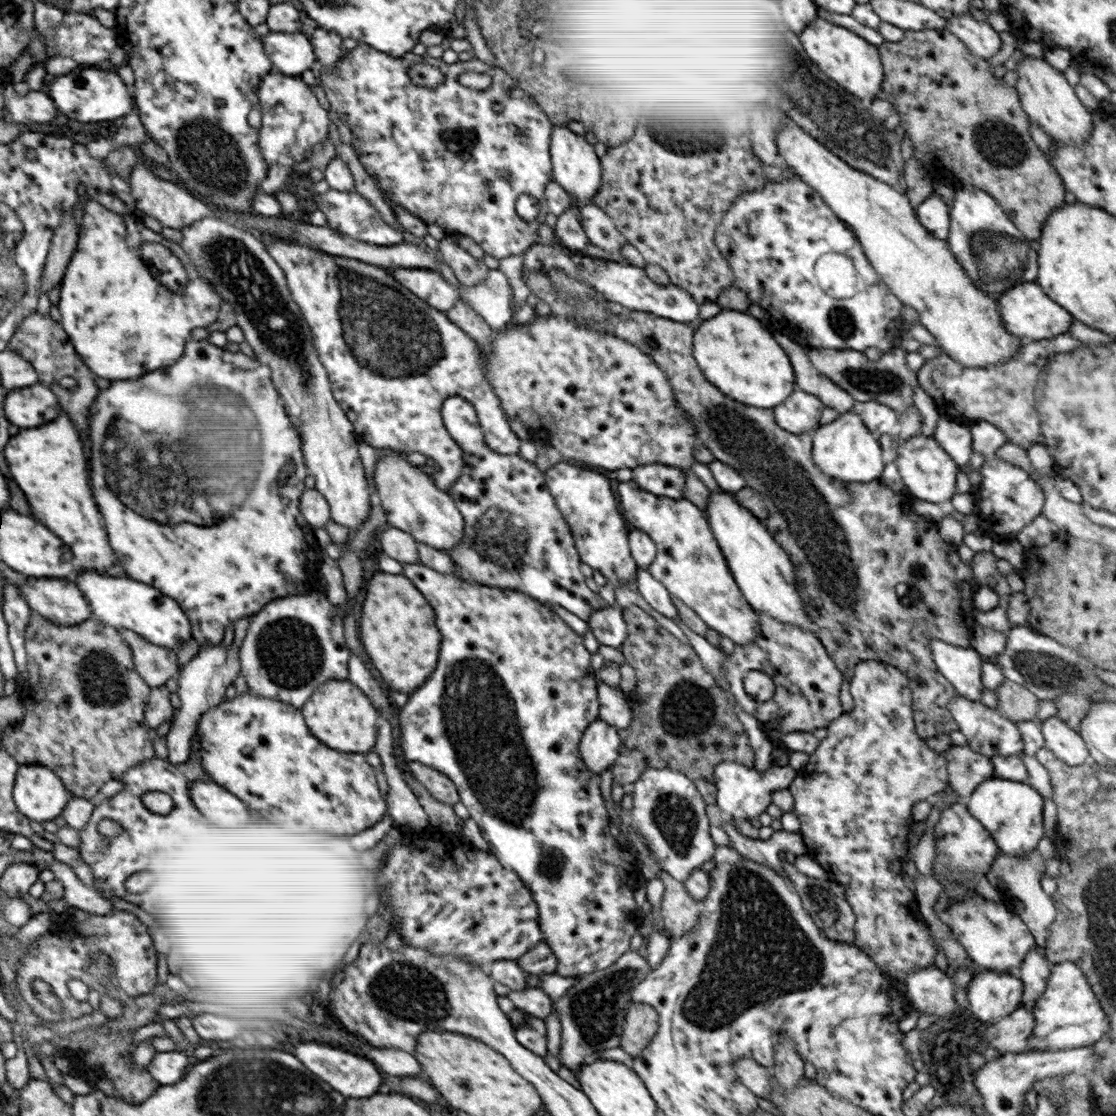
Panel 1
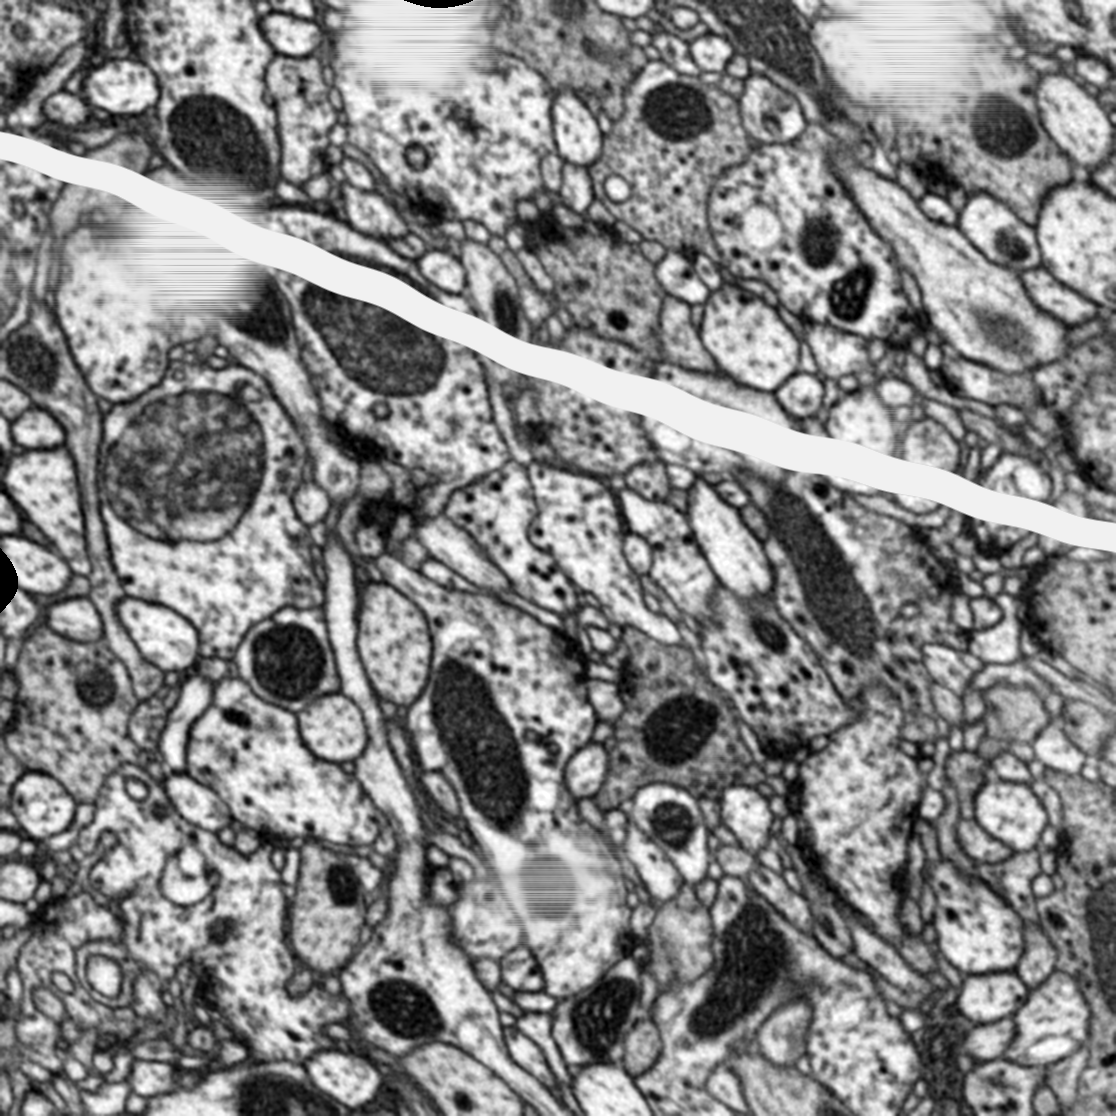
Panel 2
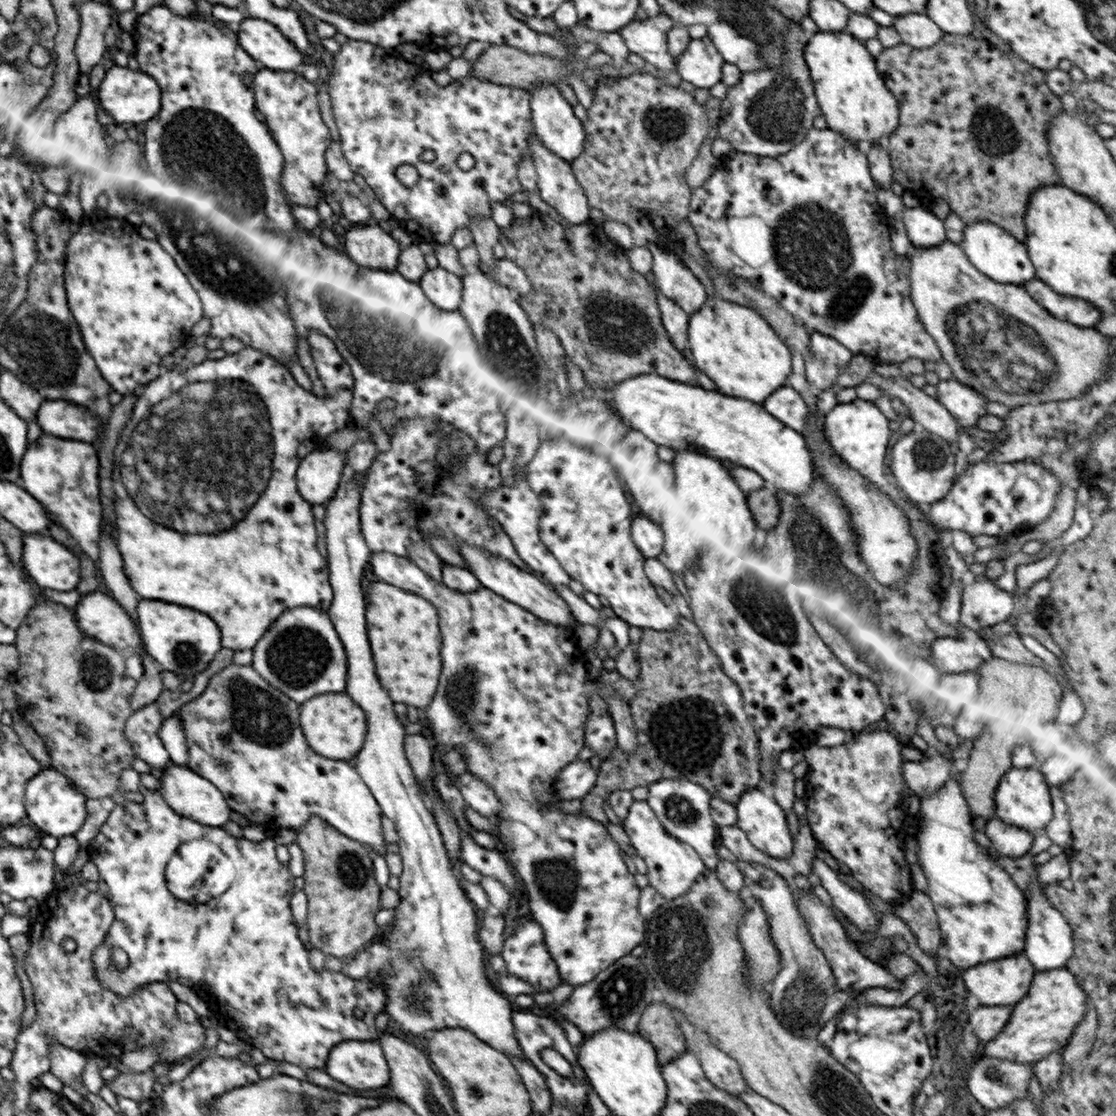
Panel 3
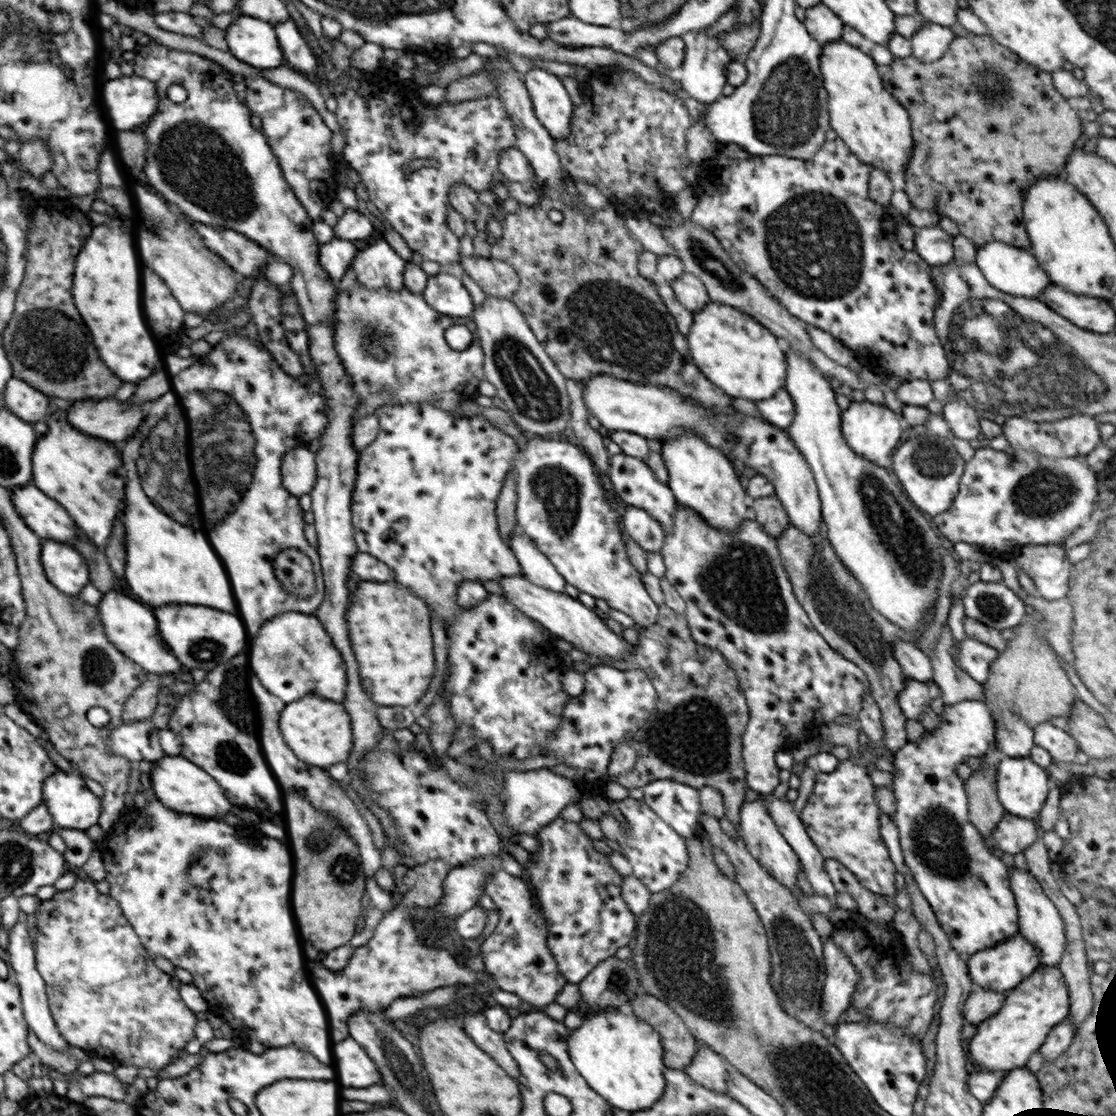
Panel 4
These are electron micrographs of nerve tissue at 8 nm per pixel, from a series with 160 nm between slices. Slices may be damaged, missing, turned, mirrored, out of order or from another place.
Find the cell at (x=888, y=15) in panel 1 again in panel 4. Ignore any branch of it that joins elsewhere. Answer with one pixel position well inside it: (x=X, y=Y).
(x=930, y=44)

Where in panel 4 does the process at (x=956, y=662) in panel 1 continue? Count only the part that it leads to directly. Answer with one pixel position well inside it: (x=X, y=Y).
(x=975, y=658)

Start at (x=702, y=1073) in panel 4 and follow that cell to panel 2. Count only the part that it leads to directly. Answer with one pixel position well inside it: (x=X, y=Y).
(x=724, y=1085)

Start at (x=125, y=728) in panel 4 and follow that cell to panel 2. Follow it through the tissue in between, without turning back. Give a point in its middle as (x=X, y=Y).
(x=146, y=724)

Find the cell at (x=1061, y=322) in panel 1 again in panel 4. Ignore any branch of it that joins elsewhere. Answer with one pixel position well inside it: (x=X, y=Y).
(x=1095, y=314)

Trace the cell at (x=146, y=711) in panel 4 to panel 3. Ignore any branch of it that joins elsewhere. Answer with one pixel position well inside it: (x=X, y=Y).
(x=150, y=686)

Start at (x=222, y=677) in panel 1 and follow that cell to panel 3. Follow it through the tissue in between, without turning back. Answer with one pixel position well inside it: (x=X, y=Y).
(x=171, y=736)

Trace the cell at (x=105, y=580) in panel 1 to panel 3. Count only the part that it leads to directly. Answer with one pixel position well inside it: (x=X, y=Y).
(x=183, y=642)

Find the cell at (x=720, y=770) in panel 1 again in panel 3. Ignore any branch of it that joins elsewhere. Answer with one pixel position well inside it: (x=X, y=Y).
(x=761, y=818)

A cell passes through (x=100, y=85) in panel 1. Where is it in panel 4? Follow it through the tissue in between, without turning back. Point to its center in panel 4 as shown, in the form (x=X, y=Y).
(x=128, y=102)

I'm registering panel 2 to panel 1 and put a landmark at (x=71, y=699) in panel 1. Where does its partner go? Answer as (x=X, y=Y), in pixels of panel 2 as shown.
(x=68, y=707)

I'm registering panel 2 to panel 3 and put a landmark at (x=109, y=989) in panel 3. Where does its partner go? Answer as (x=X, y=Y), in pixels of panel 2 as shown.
(x=103, y=992)

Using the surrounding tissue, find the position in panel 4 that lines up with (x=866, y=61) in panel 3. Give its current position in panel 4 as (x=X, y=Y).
(x=869, y=64)

